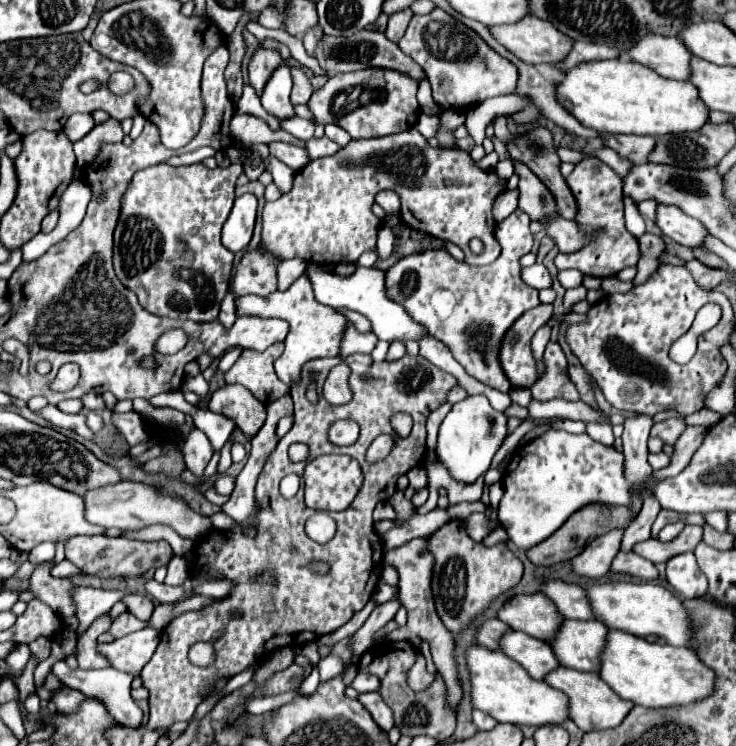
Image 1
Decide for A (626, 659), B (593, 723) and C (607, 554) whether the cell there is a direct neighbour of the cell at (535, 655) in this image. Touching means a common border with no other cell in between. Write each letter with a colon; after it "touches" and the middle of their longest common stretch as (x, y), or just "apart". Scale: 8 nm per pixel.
A: apart
B: touches (549, 672)
C: apart

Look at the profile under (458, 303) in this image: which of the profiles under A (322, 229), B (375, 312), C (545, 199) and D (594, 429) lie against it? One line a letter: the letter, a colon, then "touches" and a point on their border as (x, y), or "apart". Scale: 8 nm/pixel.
A: touches (494, 259)
B: touches (409, 313)
C: touches (525, 213)
D: apart

